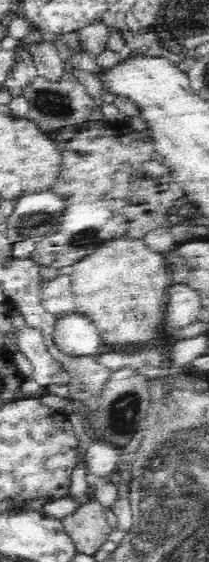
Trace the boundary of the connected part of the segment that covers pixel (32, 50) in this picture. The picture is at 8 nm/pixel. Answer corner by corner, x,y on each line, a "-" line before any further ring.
41,41
38,44
29,44
26,51
32,55
32,63
36,65
38,77
55,81
64,74
65,64
58,56
58,49
53,42

